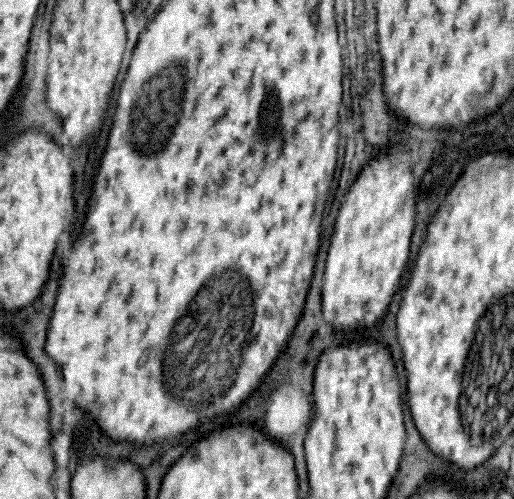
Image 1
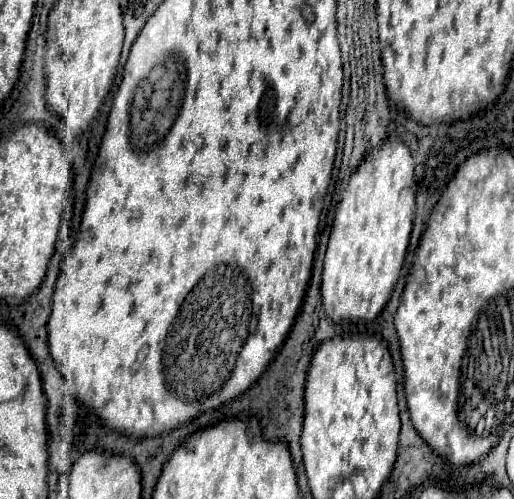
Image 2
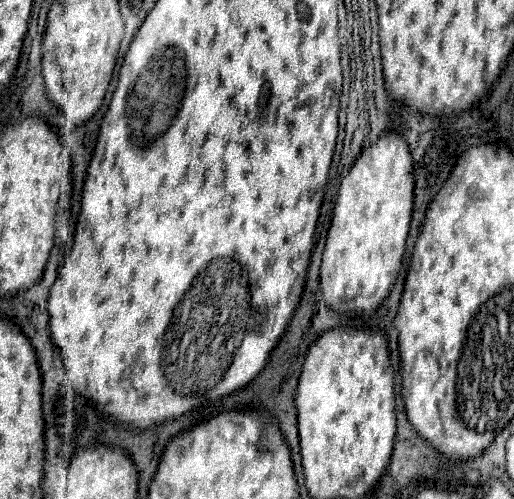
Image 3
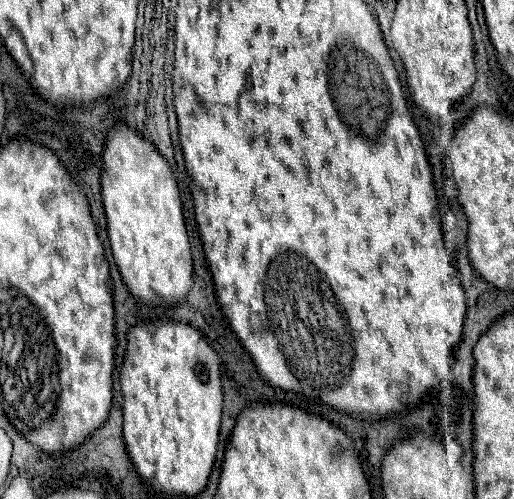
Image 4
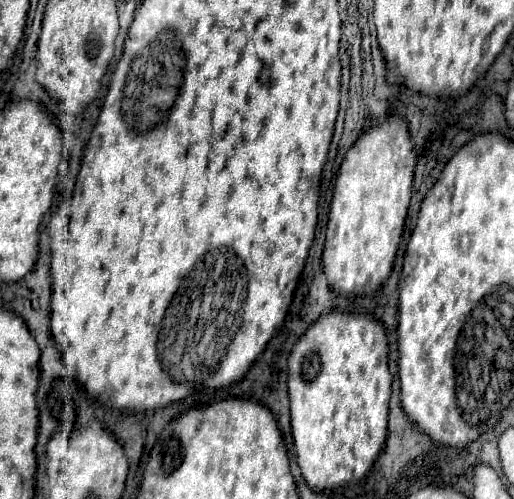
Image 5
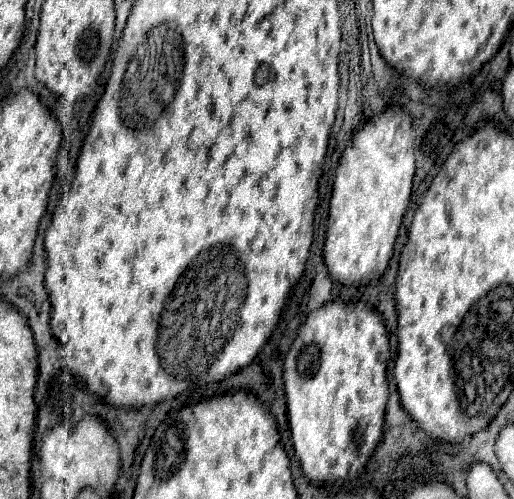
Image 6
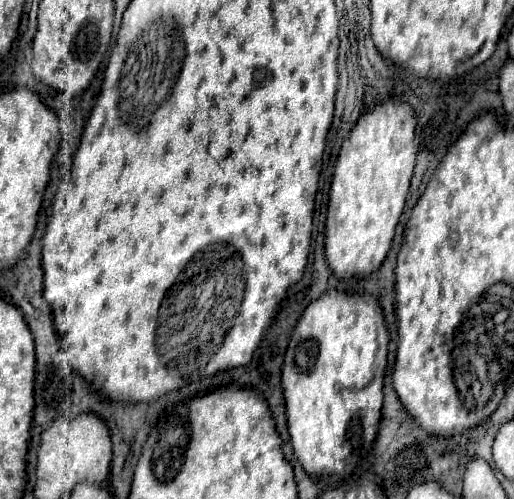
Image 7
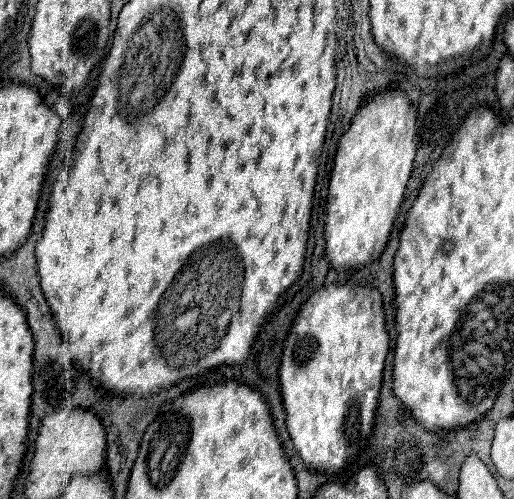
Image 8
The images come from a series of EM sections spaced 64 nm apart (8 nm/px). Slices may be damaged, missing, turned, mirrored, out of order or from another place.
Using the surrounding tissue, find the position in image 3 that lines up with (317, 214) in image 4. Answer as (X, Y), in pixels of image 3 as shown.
(196, 214)

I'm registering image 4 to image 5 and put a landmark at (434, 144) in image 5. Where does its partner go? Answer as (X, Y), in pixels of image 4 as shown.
(79, 144)

